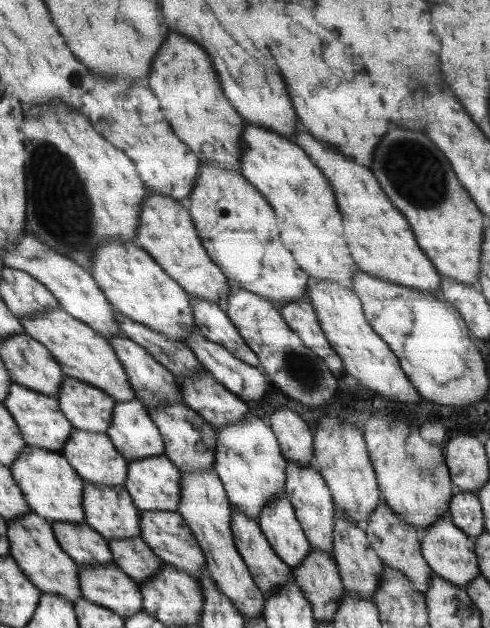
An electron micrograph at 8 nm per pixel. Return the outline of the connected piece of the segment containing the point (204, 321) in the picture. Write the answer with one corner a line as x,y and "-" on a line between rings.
191,297
196,330
204,338
223,346
244,364
259,368
257,356
245,345
228,315
216,304

